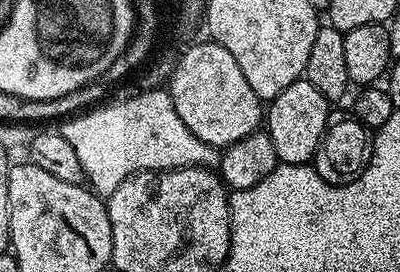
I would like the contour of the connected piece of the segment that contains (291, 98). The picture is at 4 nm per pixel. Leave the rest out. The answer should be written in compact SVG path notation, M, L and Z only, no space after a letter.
M304 78L292 82L288 90L269 101L264 112L264 131L272 138L272 146L276 146L279 161L284 164L310 164L322 141L326 119L331 111L324 94L320 94L320 90L316 90L316 86Z

